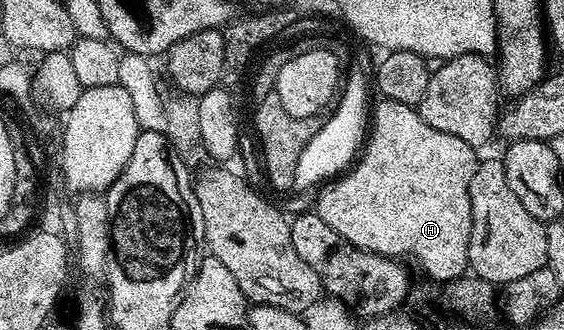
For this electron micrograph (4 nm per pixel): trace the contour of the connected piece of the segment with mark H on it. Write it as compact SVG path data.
M389 98L377 103L370 114L370 133L358 161L347 173L329 181L319 191L320 199L314 206L314 212L326 220L326 224L330 224L338 236L350 240L350 244L358 248L397 260L413 258L424 269L425 276L433 278L433 283L461 278L469 269L472 223L470 180L474 180L477 151L466 144L466 140L450 136L450 132L430 128L430 124L422 120L417 107L398 104L398 100Z

